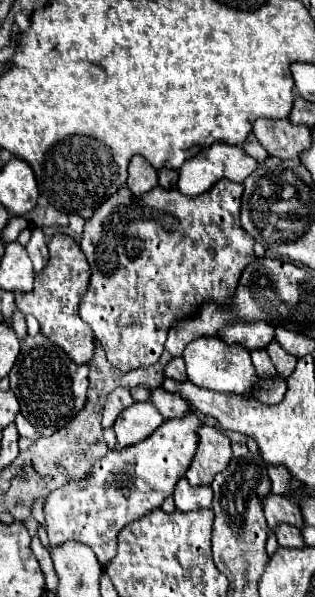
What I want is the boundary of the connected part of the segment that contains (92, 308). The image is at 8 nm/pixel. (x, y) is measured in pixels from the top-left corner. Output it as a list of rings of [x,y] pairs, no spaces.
[[[225,178],[197,198],[183,196],[177,190],[165,190],[161,186],[155,186],[141,196],[133,196],[123,186],[85,222],[81,250],[91,266],[91,282],[89,290],[81,298],[79,316],[91,326],[95,340],[101,344],[107,360],[115,368],[131,372],[155,364],[163,352],[167,332],[177,326],[179,320],[195,316],[197,308],[207,302],[219,304],[221,308],[231,304],[241,272],[255,260],[255,240],[237,220],[241,194],[243,186]]]

